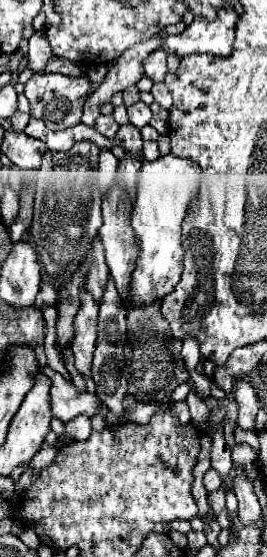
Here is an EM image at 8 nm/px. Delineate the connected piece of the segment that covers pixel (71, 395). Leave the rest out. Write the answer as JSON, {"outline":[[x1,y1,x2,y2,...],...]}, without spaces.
{"outline":[[43,366,41,374,45,374,51,380,49,398,51,398,51,412,55,418,69,422,77,414,93,416,93,412,97,410,97,404,99,404,99,398,95,394,77,392,73,386,69,386,69,382,61,374,57,374,49,366]]}

